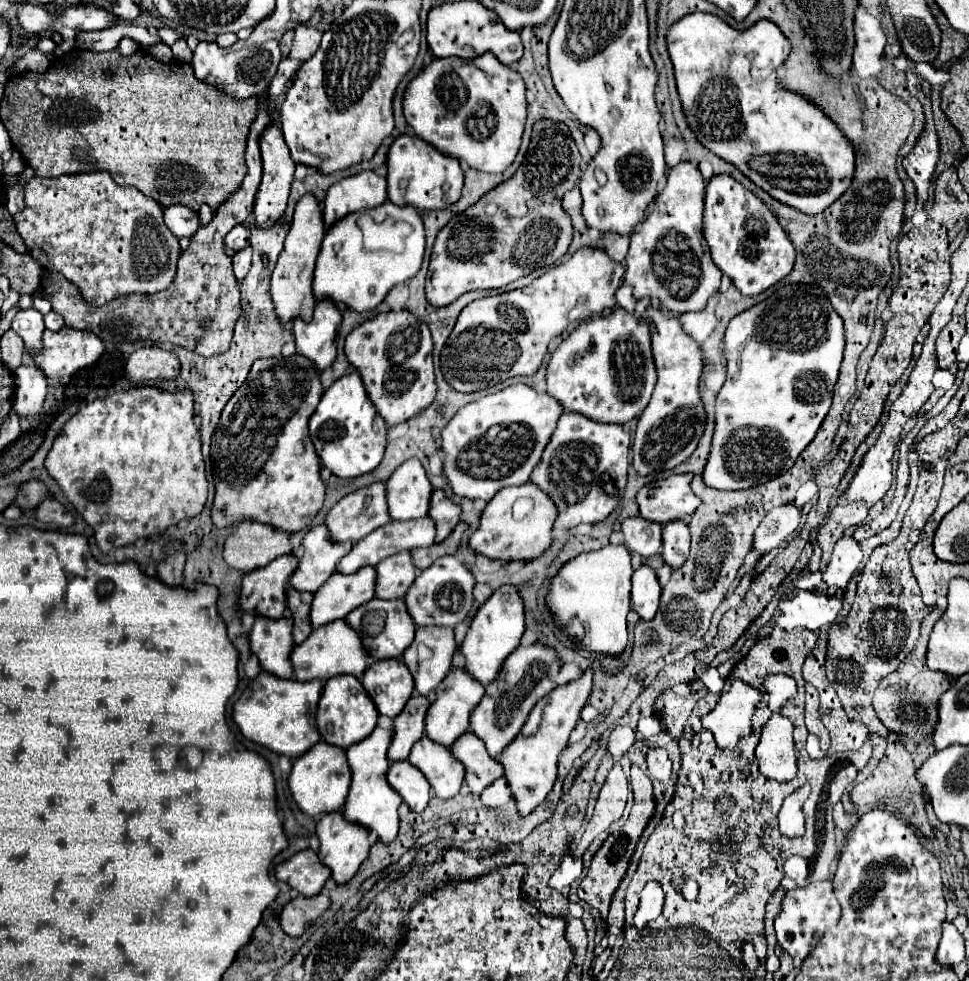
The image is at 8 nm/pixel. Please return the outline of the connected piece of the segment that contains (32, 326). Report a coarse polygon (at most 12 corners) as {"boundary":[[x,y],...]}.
{"boundary":[[34,307],[18,311],[10,329],[26,349],[40,349],[44,319]]}

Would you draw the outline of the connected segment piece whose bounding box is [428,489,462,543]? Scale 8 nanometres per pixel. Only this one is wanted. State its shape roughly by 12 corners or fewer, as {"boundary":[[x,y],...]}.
{"boundary":[[442,489],[432,493],[428,515],[436,521],[436,543],[460,521],[460,505]]}

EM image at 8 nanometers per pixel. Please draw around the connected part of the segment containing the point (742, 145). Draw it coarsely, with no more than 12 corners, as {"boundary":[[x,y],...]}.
{"boundary":[[760,19],[668,29],[704,147],[774,199],[822,213],[856,153],[778,85],[792,45]]}

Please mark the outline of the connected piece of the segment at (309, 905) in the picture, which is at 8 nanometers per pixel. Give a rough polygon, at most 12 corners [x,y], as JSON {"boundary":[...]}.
{"boundary":[[296,897],[280,913],[286,935],[300,937],[330,897]]}

